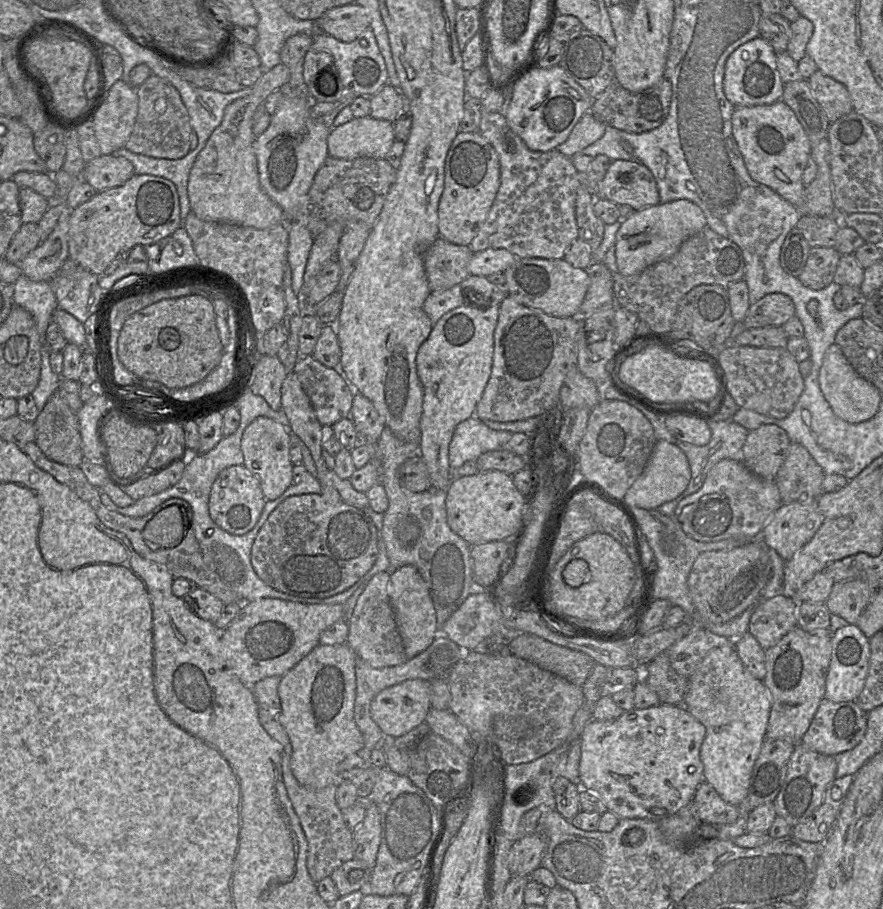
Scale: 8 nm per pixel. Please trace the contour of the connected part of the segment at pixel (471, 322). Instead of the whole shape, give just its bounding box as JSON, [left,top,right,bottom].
[416,303,500,491]

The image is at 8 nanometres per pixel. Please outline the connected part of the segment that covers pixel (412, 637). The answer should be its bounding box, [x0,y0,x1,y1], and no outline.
[389,565,440,659]

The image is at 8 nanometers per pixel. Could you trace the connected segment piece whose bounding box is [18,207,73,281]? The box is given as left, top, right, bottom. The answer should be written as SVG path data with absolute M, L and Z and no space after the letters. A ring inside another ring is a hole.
M64 207L52 233L18 264L25 277L32 281L51 281L69 258L68 231L72 210Z

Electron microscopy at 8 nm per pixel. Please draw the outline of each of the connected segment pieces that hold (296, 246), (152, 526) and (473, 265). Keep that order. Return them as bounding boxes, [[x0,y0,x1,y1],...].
[[288,221,314,296],[143,505,186,548],[467,248,516,277]]

